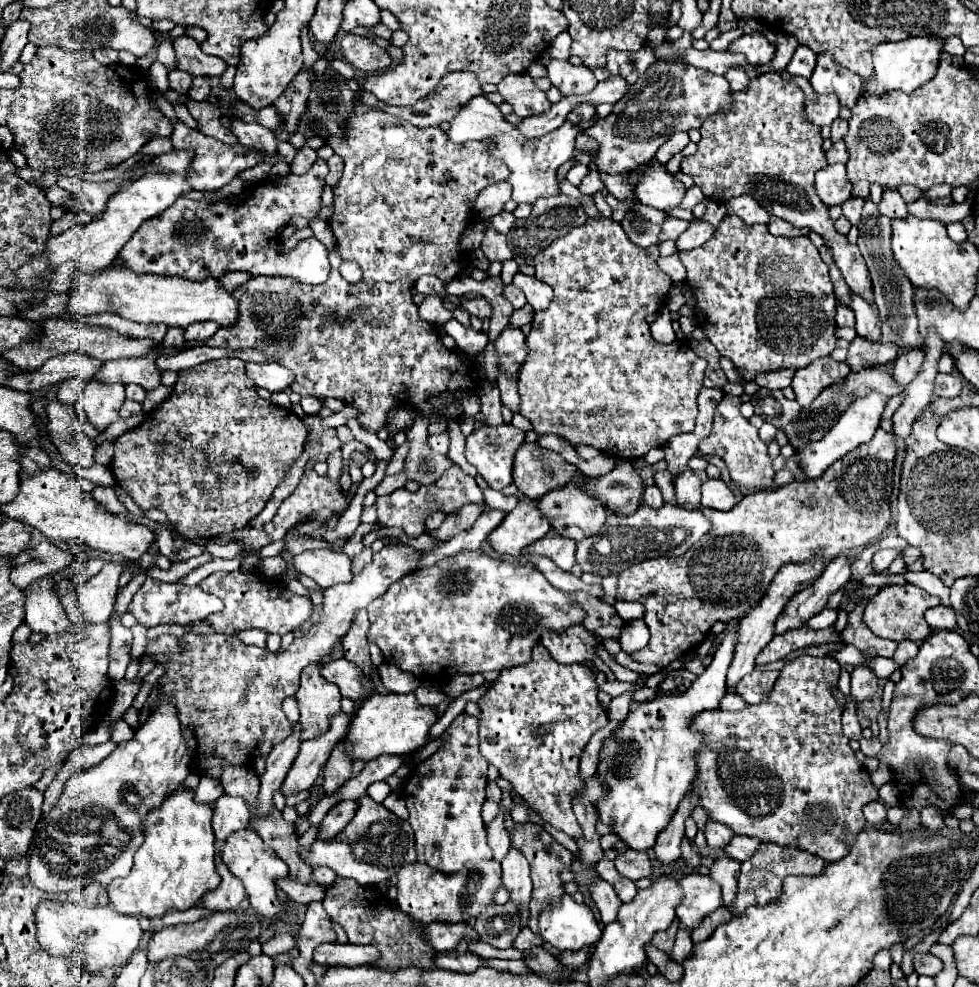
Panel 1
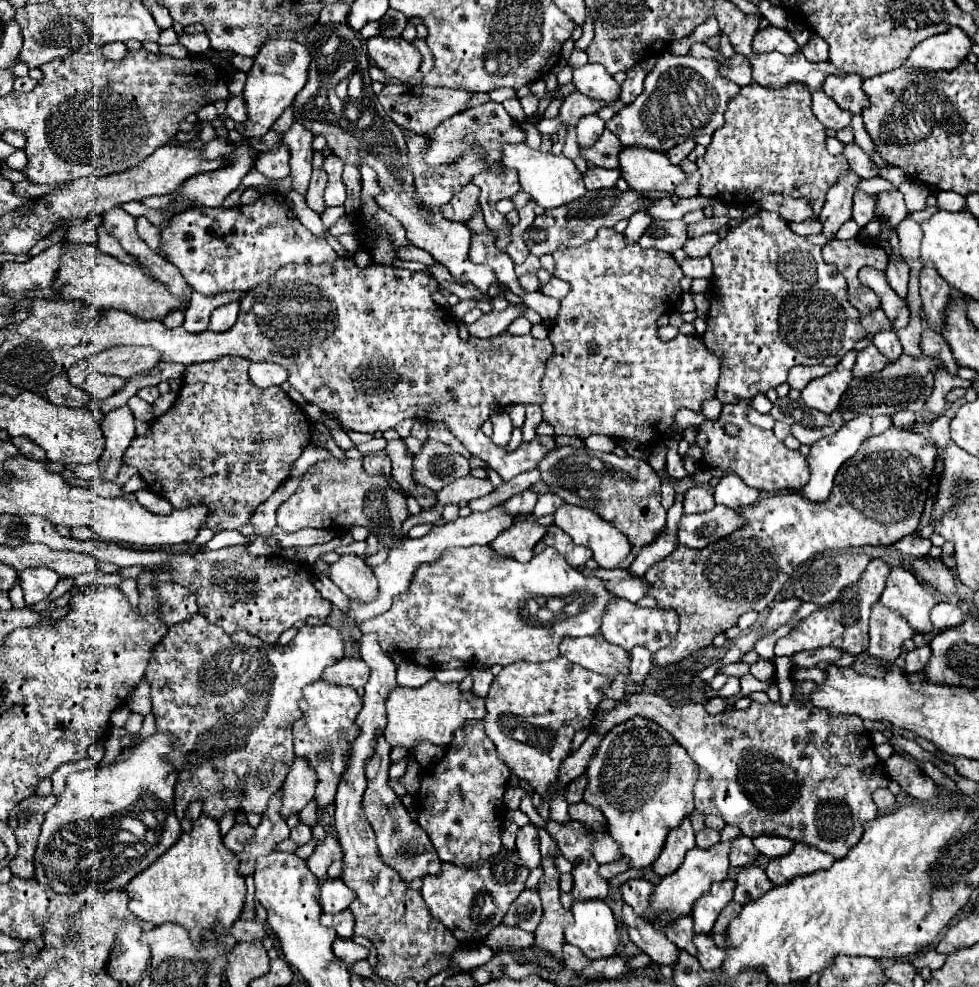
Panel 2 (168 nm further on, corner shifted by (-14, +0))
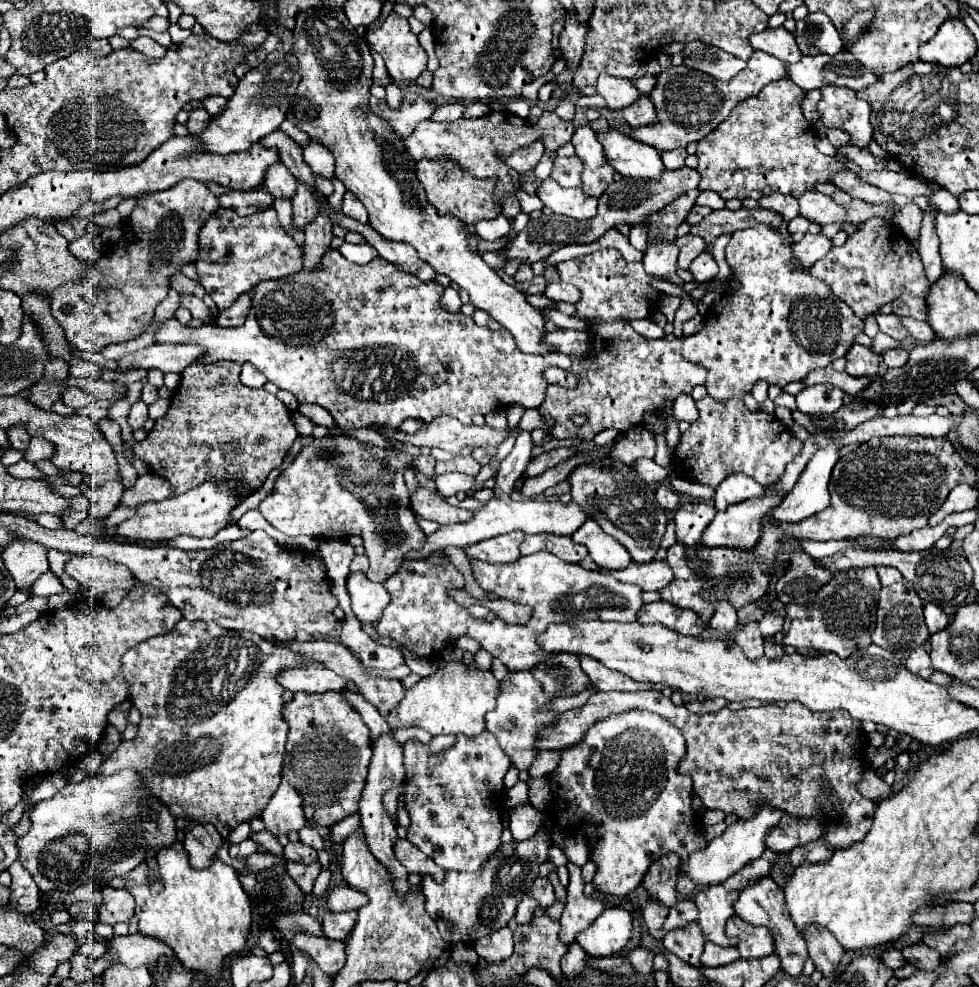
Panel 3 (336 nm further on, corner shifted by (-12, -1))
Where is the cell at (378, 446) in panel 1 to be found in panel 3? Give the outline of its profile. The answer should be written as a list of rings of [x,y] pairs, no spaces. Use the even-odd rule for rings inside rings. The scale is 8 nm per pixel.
[[[418,489],[418,493],[412,497],[412,509],[418,517],[436,521],[440,525],[454,525],[454,523],[466,523],[472,511],[466,511],[462,507],[448,505],[440,495],[430,493],[428,489]]]

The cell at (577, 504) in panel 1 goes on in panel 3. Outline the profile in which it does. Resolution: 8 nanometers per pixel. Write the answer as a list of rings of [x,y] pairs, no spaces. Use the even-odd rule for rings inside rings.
[[[592,519],[586,521],[574,535],[572,539],[580,545],[586,545],[590,551],[590,559],[606,571],[616,571],[622,567],[628,567],[632,561],[626,547],[622,547],[614,537],[606,535],[598,523]]]

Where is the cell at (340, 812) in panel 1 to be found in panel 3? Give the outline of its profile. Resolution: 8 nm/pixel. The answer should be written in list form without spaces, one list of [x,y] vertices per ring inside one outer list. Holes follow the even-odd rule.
[[[288,863],[288,873],[304,893],[310,893],[312,887],[314,887],[316,877],[320,875],[320,863],[312,863],[312,865]]]

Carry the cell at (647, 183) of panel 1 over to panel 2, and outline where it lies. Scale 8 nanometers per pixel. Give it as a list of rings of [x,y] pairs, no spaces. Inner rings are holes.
[[[640,148],[620,150],[622,178],[636,192],[674,192],[688,176],[680,166],[674,166],[666,154]]]

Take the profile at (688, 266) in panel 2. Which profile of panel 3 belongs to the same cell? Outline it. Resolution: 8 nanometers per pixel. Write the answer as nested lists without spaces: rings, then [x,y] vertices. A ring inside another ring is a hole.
[[[702,253],[694,259],[692,267],[690,267],[690,273],[694,275],[696,281],[710,281],[718,275],[718,263],[714,261],[714,257],[710,253]]]

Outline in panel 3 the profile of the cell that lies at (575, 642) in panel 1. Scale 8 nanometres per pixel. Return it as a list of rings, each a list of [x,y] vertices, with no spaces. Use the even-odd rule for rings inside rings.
[[[582,657],[580,659],[584,673],[592,679],[594,687],[598,691],[622,691],[622,693],[634,693],[634,691],[646,691],[652,689],[652,683],[638,683],[632,677],[612,671],[608,667],[602,667],[602,663],[590,659],[590,657]]]

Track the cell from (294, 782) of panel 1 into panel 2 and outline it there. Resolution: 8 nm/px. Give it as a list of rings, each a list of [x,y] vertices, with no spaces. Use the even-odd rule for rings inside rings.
[[[296,758],[290,774],[284,780],[284,798],[282,798],[282,816],[288,818],[294,812],[300,812],[312,798],[316,790],[316,772],[306,758]]]

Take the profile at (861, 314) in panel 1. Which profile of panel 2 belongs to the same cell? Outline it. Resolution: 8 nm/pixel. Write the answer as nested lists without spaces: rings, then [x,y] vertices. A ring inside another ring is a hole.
[[[878,330],[874,334],[872,342],[890,362],[898,360],[900,354],[902,354],[902,344],[900,344],[900,340],[896,336],[896,330]]]

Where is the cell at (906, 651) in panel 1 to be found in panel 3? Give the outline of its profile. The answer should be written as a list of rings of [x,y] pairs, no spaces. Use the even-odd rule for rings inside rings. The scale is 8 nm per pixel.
[[[918,647],[910,653],[910,657],[906,659],[906,669],[910,669],[914,675],[918,675],[922,679],[930,679],[934,669],[930,663],[930,655],[924,651],[924,647]]]

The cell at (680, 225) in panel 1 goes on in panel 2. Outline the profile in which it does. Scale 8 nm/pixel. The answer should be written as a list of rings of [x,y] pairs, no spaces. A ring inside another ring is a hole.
[[[716,216],[705,217],[704,220],[688,226],[688,238],[718,232],[718,230],[720,230],[720,228],[724,228],[728,222],[730,222],[730,218],[728,218],[728,216],[722,216],[722,218],[716,218]]]

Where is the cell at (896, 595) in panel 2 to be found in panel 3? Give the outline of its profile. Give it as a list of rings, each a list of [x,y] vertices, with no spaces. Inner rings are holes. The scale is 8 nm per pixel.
[[[876,567],[878,575],[880,575],[880,581],[886,585],[886,583],[896,583],[902,579],[902,573],[894,567]]]

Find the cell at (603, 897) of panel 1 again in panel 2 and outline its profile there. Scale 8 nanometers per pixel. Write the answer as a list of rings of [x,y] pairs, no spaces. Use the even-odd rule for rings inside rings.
[[[622,904],[622,926],[628,932],[630,940],[642,952],[646,952],[652,958],[652,962],[668,966],[676,962],[678,948],[672,942],[668,942],[668,938],[662,932],[654,930],[642,916],[636,916],[628,904]]]

